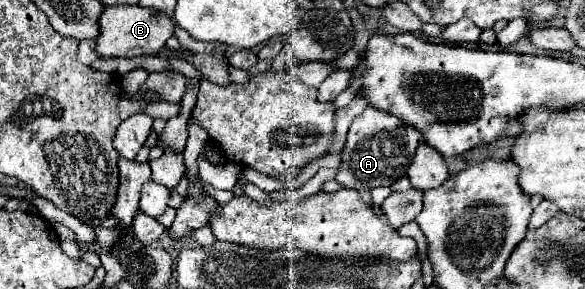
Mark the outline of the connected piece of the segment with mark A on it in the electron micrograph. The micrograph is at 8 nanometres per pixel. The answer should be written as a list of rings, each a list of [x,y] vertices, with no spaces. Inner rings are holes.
[[[367,107],[351,123],[345,149],[341,153],[341,167],[337,181],[349,189],[375,189],[383,185],[391,185],[399,177],[407,173],[407,167],[411,165],[411,159],[415,155],[415,149],[419,143],[423,143],[423,133],[415,131],[415,127],[405,125],[399,117],[379,111],[375,107]],[[385,131],[385,137],[383,137]]]

